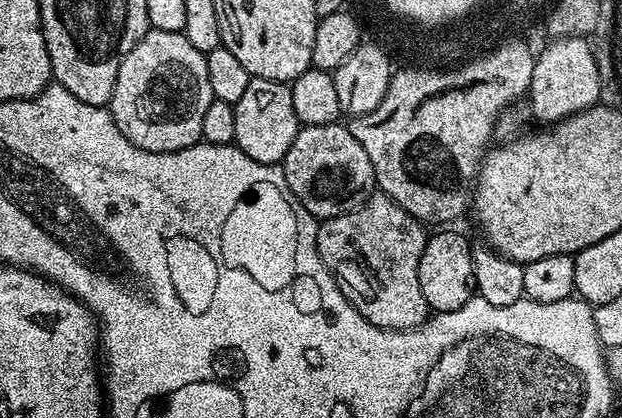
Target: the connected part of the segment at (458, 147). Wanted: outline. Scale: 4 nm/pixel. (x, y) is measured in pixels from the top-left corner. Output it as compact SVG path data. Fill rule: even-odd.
M515 38L508 39L486 54L478 55L475 59L470 59L453 70L442 72L440 75L436 75L436 70L433 67L400 67L400 72L398 69L392 75L389 90L385 90L385 98L381 98L381 106L377 106L377 110L369 110L369 114L361 114L350 121L349 127L353 138L357 138L357 142L361 142L361 150L365 150L365 154L369 154L369 162L373 162L373 174L375 175L378 191L389 197L393 202L397 202L397 206L401 206L410 216L422 222L424 226L447 226L450 225L447 224L450 220L455 220L458 216L465 215L466 212L468 215L473 204L473 193L476 188L476 181L479 178L479 168L482 167L483 158L487 155L489 145L492 143L497 118L506 110L509 104L524 99L531 91L536 53L531 52L529 45L513 39Z

